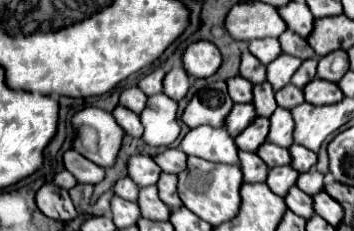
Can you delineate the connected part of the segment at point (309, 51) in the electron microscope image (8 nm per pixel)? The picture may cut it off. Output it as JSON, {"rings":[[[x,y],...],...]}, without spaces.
{"rings":[[[291,30],[283,32],[283,36],[279,38],[279,42],[281,42],[281,50],[283,50],[285,54],[297,56],[297,58],[301,58],[301,60],[309,60],[309,58],[315,58],[315,56],[317,56],[315,50],[309,46],[309,42],[303,40],[299,34],[295,34],[295,32],[291,32]]]}

